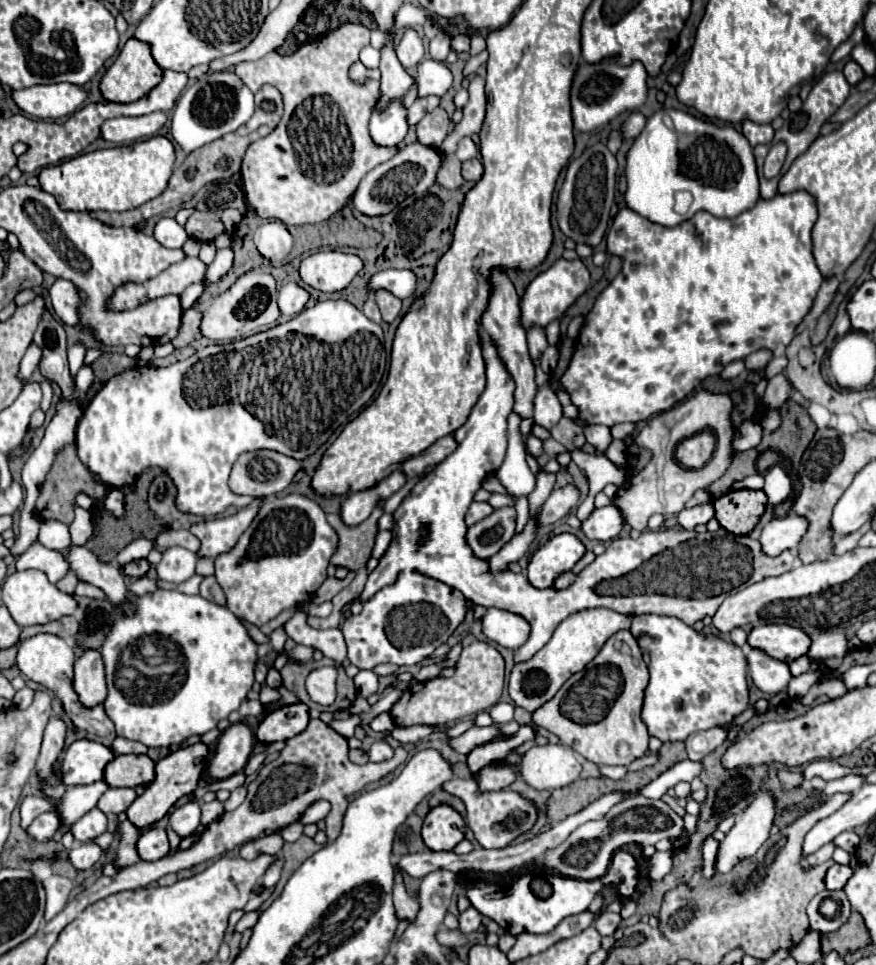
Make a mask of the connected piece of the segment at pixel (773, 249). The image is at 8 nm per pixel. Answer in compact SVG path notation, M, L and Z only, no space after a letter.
M795 191L789 195L775 195L773 199L759 199L757 205L733 219L717 219L707 211L699 211L693 215L693 219L683 221L677 227L663 227L657 223L651 223L649 219L643 219L639 213L631 211L629 207L621 209L613 221L613 225L607 231L607 249L613 255L619 255L623 259L623 269L619 275L599 293L595 305L585 315L585 323L579 329L579 337L575 343L575 351L571 355L569 367L561 377L561 385L565 387L565 393L571 397L571 403L579 409L579 417L585 425L607 425L613 427L617 423L627 421L645 421L653 413L663 413L681 403L687 395L691 395L703 379L711 375L719 375L721 369L735 361L745 359L749 353L759 349L775 349L779 343L789 345L795 337L795 327L803 321L803 317L809 313L813 299L823 283L823 277L815 265L813 253L811 253L811 229L817 221L817 205L815 199L807 191Z

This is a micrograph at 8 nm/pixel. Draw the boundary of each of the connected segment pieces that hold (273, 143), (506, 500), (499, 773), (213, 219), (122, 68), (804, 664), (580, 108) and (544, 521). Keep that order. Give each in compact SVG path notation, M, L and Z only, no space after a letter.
M345 23L335 31L309 39L291 55L279 55L271 51L259 61L239 63L235 67L237 77L255 93L256 88L271 83L283 95L285 115L281 123L263 139L249 145L243 157L243 187L247 201L255 207L259 217L279 219L285 225L295 223L319 223L341 211L347 199L357 189L363 175L367 175L379 163L391 159L399 147L379 147L369 135L369 109L379 99L379 81L355 83L349 77L349 67L359 59L359 51L369 45L369 29L357 23Z
M495 493L491 499L489 499L489 503L493 505L493 507L515 507L515 497L513 495L503 495L503 493Z
M487 765L479 771L477 783L481 791L499 791L515 781L517 773L507 765Z
M195 211L185 223L185 231L197 241L213 241L219 233L223 233L223 223L217 215L203 215L201 211Z
M133 37L125 43L115 63L103 75L101 93L107 101L113 101L113 103L131 103L147 95L161 81L161 75L163 75L163 69L155 63L155 59L151 59L151 47L147 47L147 43Z
M803 655L803 657L799 657L799 659L795 659L795 661L791 661L789 663L789 671L791 671L791 675L793 677L797 677L797 675L801 675L801 673L805 673L805 671L809 671L809 657L807 655Z
M603 59L599 63L581 63L575 71L571 85L571 117L577 131L593 131L621 113L639 109L647 99L647 71L643 63L635 61L627 67L615 59Z
M573 483L553 489L553 493L549 495L549 499L545 501L539 513L539 525L553 525L559 519L563 519L567 513L571 513L571 509L577 507L579 495L581 491Z

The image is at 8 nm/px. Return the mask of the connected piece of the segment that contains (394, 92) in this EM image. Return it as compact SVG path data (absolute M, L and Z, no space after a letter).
M391 43L381 47L381 101L375 109L383 109L393 99L403 99L407 95L407 89L413 83L413 77L405 71L405 67L399 63L395 55L395 47Z

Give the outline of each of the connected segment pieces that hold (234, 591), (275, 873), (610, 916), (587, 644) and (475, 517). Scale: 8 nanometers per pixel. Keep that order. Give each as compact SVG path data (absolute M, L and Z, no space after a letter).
M297 493L285 497L271 497L263 501L255 521L239 537L239 543L235 543L231 551L215 557L213 575L227 597L227 609L237 617L243 617L249 623L261 627L267 621L275 619L281 611L305 605L313 599L319 585L327 579L327 565L335 549L337 549L337 533L327 523L323 509L315 501Z
M277 857L275 863L265 871L261 883L263 883L265 887L273 887L273 885L279 881L279 877L281 877L281 869L283 869L283 857Z
M603 911L597 921L595 921L595 929L601 933L601 935L613 935L615 929L619 927L621 923L621 915L619 913L609 913L609 911Z
M585 609L567 617L555 629L553 637L543 649L539 649L527 663L515 663L509 679L509 697L515 701L515 705L523 707L529 713L537 711L543 703L553 699L553 695L563 687L563 683L571 675L583 671L593 661L593 657L613 633L629 627L631 617L615 613L611 609Z
M473 501L471 503L471 507L467 509L467 515L465 515L465 523L467 525L475 525L477 521L481 521L481 519L485 519L487 515L491 515L495 509L487 503L487 501L483 501L483 503L477 503L477 501Z

